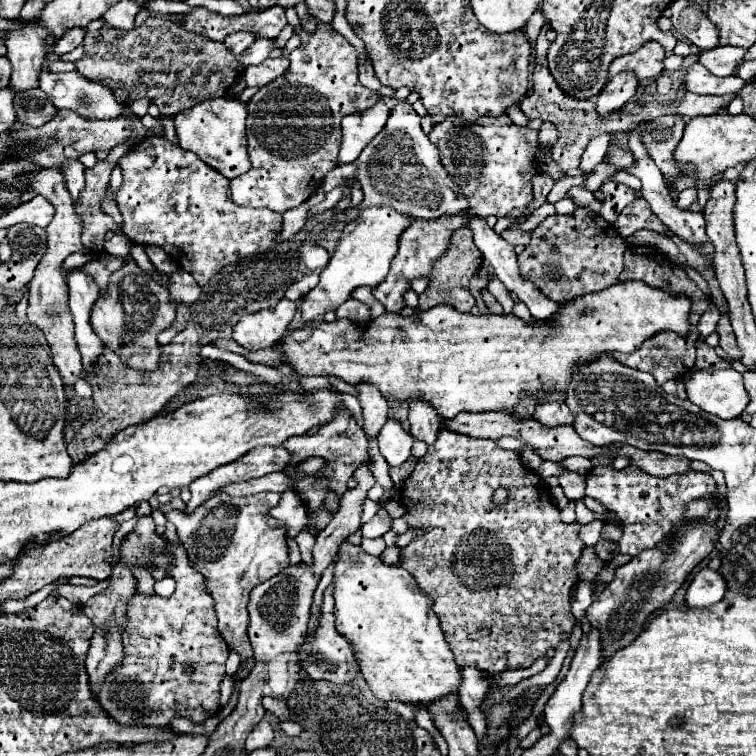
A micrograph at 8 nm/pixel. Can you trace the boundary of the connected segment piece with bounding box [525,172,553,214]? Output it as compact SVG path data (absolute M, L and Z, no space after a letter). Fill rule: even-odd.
M539 172L535 182L533 182L533 196L535 198L533 198L531 206L527 206L525 214L531 214L535 208L539 208L547 200L547 194L549 194L551 188L553 188L553 178L549 174L545 174L545 172Z

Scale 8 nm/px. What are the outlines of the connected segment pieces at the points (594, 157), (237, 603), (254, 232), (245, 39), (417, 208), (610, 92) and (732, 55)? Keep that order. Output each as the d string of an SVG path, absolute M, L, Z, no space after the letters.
M604 133L601 134L599 138L593 138L593 140L587 144L587 148L585 148L583 156L581 156L581 166L579 166L579 168L583 170L583 174L591 172L591 170L605 158L607 148L609 148L609 142L611 142L613 136L613 133Z
M261 492L255 496L231 496L231 494L215 494L203 506L193 510L191 514L183 514L181 510L167 512L167 520L175 524L177 534L183 542L183 548L189 556L189 562L205 576L205 588L213 596L215 612L219 618L219 632L223 634L225 642L235 648L241 658L253 656L251 644L247 640L247 602L249 592L259 582L265 582L267 578L279 574L289 566L287 558L287 524L269 526L269 510L279 504L281 494L277 492Z
M151 138L151 142L143 142L143 146L137 146L131 154L123 156L119 160L119 168L123 172L123 184L121 188L117 190L117 206L123 214L123 232L127 234L127 238L135 244L155 244L155 246L161 246L167 254L171 254L185 270L189 270L195 280L199 282L199 286L205 286L213 276L217 276L225 266L231 266L231 264L239 264L243 262L245 258L249 256L255 256L255 254L263 254L263 250L269 250L273 246L273 238L275 238L275 232L281 230L281 222L283 222L283 216L281 214L275 214L267 208L261 208L261 210L255 210L255 208L239 208L231 202L231 194L229 194L229 180L219 174L217 170L213 170L211 166L207 166L203 160L199 160L195 154L183 150L181 146L177 144L171 144L167 142L165 138Z
M235 32L225 38L227 46L231 46L231 50L235 50L235 54L243 54L255 40L257 40L257 36L251 32Z
M401 100L393 106L385 128L369 142L355 164L337 164L331 174L353 174L359 180L365 198L359 206L347 208L345 212L339 212L335 220L323 224L317 230L319 234L329 226L353 222L359 212L369 206L389 206L401 214L411 214L413 218L437 218L469 208L467 200L459 192L459 186L455 186L447 170L443 170L443 164L439 162L439 150L423 132L421 118L411 108L409 100Z
M617 74L615 78L611 78L611 82L599 94L597 114L601 118L607 118L609 114L619 112L635 96L637 84L639 80L633 74Z
M717 46L699 54L699 62L715 76L731 76L743 62L749 48L741 46Z

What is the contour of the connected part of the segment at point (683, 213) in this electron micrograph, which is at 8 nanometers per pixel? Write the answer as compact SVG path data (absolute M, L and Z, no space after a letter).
M639 122L633 130L629 130L629 150L633 152L633 158L635 158L635 160L633 160L633 164L627 168L627 172L633 174L633 176L637 176L637 178L641 180L642 186L640 192L643 198L649 202L652 212L655 212L655 214L661 218L663 224L669 226L669 230L671 230L673 234L677 234L681 240L685 240L685 242L689 242L689 244L701 244L701 242L705 244L705 246L701 248L701 252L707 254L707 266L711 266L713 246L711 246L711 242L709 242L709 238L707 238L707 234L705 234L705 216L703 216L703 212L681 210L681 208L675 204L675 200L673 200L673 196L671 196L671 190L669 190L669 186L667 186L667 182L665 182L665 176L663 176L661 170L655 166L655 162L651 160L647 148L645 148L643 142L641 142L643 132L645 132L645 126L647 126L647 122Z

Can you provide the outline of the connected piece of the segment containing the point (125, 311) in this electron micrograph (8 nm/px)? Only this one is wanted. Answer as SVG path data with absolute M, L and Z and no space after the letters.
M129 258L125 266L111 276L107 294L101 294L99 302L95 302L95 310L91 312L91 324L95 326L95 332L99 332L99 338L103 338L103 344L113 350L123 364L133 370L155 372L159 368L163 348L157 342L157 334L173 326L177 306L169 300L167 288L161 288L159 284L145 286L145 282L153 282L145 276L147 274L135 264L135 260Z

